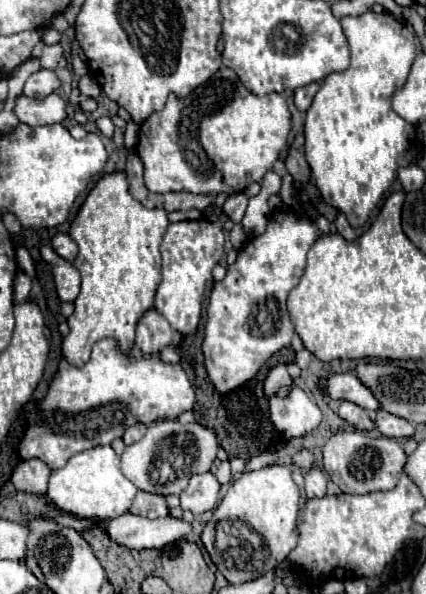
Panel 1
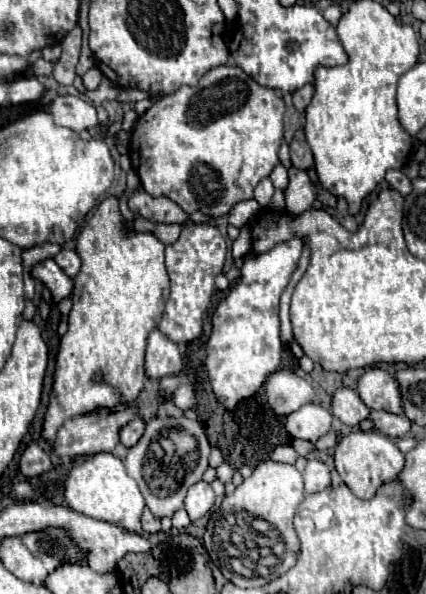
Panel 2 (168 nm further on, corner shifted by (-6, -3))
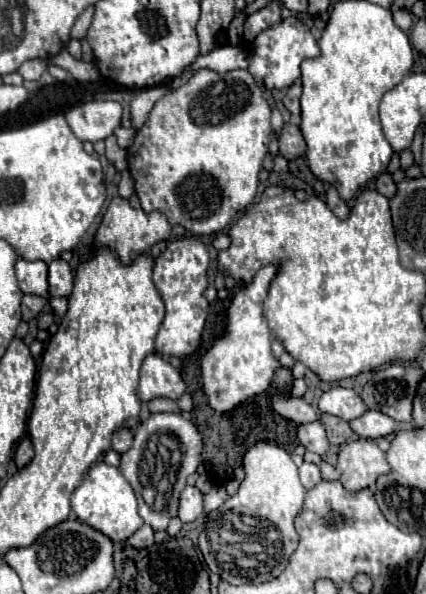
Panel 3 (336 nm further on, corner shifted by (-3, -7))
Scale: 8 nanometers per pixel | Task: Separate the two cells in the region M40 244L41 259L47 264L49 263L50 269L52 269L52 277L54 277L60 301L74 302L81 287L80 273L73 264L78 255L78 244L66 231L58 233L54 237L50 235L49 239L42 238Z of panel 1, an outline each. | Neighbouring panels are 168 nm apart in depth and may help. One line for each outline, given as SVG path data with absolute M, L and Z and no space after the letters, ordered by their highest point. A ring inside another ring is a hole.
M58 233L58 235L50 235L49 243L51 249L55 251L61 259L65 259L68 263L73 263L78 255L78 244L70 237L69 233Z
M49 239L41 240L41 248L39 248L41 259L49 263L52 269L52 277L56 284L56 291L61 302L74 302L76 296L79 295L81 287L81 277L73 263L68 263L65 259L61 259L59 255L51 249Z

